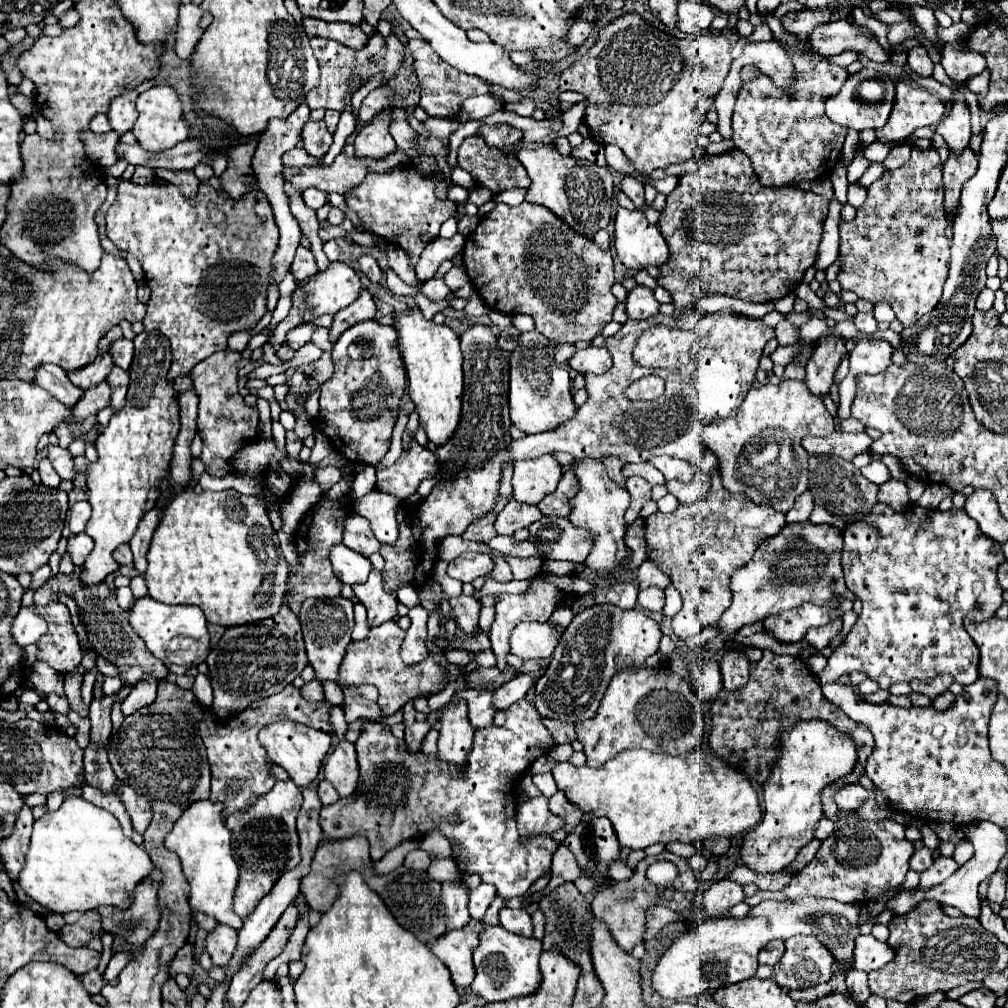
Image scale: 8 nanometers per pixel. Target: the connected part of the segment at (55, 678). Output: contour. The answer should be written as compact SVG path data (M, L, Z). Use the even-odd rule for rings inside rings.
M34 663L30 671L30 681L36 689L50 689L58 695L64 695L64 687L62 687L64 677L60 673L54 673L54 669L44 663Z

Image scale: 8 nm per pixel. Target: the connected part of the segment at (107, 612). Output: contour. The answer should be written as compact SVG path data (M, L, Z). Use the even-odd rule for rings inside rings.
M80 567L74 569L72 575L62 575L58 573L56 577L48 579L34 595L34 603L36 605L48 605L52 601L56 601L56 593L66 593L70 595L80 609L80 621L86 625L88 631L88 639L92 643L92 647L96 649L98 655L106 657L112 665L116 665L120 669L120 679L124 687L134 687L138 681L142 679L156 679L156 681L166 681L166 677L170 675L168 669L164 669L164 663L156 657L152 657L152 653L148 653L144 641L134 633L134 629L128 625L128 613L122 611L116 603L116 595L110 593L106 583L98 583L94 587L84 587L80 583Z

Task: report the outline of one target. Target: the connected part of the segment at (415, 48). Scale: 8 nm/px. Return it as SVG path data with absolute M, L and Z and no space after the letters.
M412 39L408 41L408 49L412 51L414 57L414 69L416 75L420 79L422 85L422 99L420 99L420 107L430 115L430 117L452 117L452 113L460 111L460 105L474 95L490 95L490 85L484 83L478 77L468 77L456 71L454 67L450 67L446 61L442 61L434 49L428 45L428 41L424 39Z

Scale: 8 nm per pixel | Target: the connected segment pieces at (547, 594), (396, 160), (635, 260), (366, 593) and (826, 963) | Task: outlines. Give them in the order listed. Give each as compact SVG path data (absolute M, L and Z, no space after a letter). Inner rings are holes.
M536 579L532 583L532 587L526 591L526 593L520 593L520 595L500 595L500 601L496 603L496 619L492 623L492 631L490 631L490 641L492 641L492 651L498 659L498 669L504 671L508 667L506 663L506 655L510 653L508 649L508 637L512 633L512 629L522 623L522 621L538 621L538 623L544 623L550 619L550 615L554 613L556 609L556 601L560 599L560 591L558 587L554 587L552 583L548 581L542 581L542 579Z
M394 151L392 155L388 155L384 161L368 161L368 159L358 159L358 157L346 157L346 155L338 155L334 159L334 163L330 167L286 167L284 169L284 181L292 183L292 187L296 189L298 195L304 193L304 189L308 187L316 187L324 193L338 193L338 195L348 195L348 189L354 189L356 185L360 185L360 181L364 181L364 177L370 173L370 171L378 171L378 173L384 173L384 171L390 171L390 169L396 169L400 165L408 165L410 159L402 153L402 151Z
M618 209L614 245L618 259L628 269L644 269L648 265L664 265L668 261L668 245L656 225L650 225L644 213Z
M374 569L364 585L352 585L352 589L354 589L358 601L368 611L368 627L378 627L378 625L398 617L396 595L388 593L384 589L380 571Z
M796 935L786 941L786 953L774 967L774 981L786 989L804 989L832 977L832 955L814 935Z

